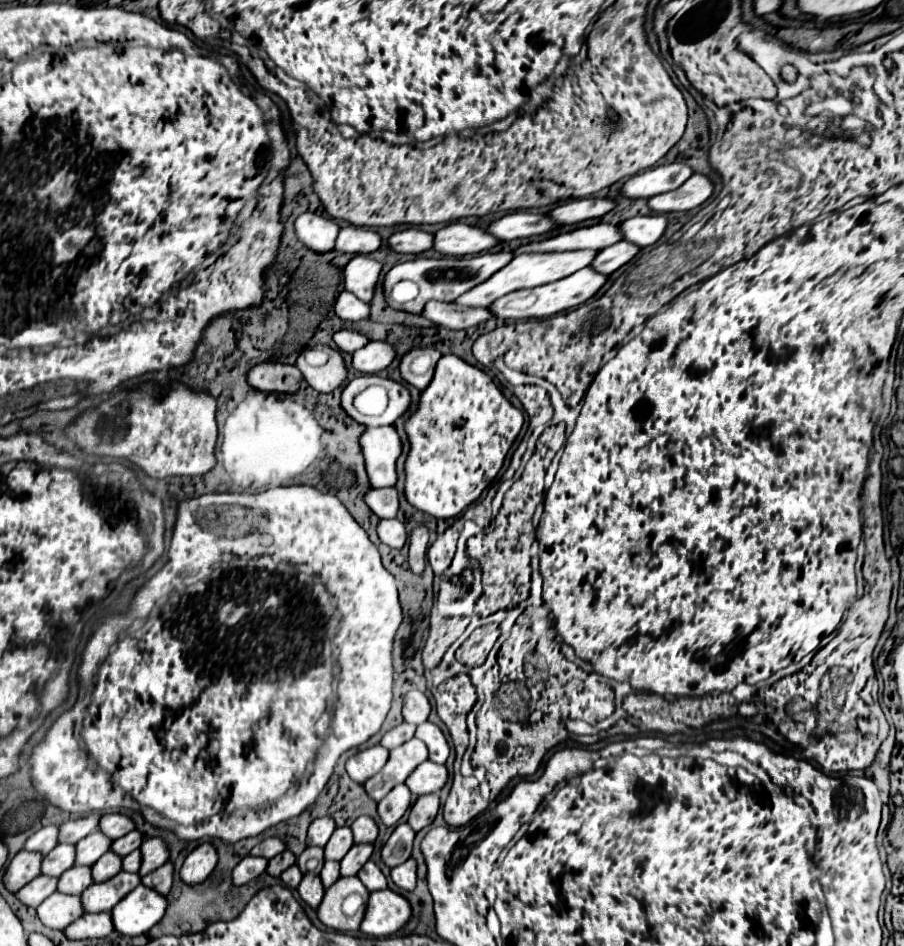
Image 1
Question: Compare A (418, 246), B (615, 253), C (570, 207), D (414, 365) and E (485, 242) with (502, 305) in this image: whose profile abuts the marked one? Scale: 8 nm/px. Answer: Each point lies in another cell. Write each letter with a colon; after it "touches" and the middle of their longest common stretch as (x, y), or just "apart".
A: apart
B: touches (597, 271)
C: apart
D: apart
E: apart

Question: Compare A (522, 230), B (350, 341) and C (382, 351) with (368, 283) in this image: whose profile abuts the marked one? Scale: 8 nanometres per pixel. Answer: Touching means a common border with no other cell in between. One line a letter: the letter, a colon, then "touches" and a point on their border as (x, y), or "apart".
A: apart
B: apart
C: apart

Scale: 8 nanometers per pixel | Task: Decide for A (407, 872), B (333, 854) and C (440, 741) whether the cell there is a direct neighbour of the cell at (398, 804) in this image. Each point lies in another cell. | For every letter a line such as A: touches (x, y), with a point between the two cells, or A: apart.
A: apart
B: apart
C: apart

